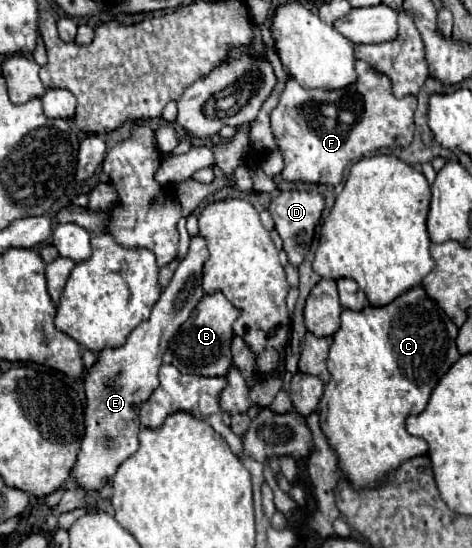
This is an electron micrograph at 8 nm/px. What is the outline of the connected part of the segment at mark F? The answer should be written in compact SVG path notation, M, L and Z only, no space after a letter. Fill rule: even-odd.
M357 61L359 79L339 91L303 89L295 79L287 81L279 105L271 111L271 129L285 159L285 181L311 181L337 185L349 161L355 161L381 147L401 147L413 141L413 113L417 97L397 99L391 93L391 79L365 61Z

